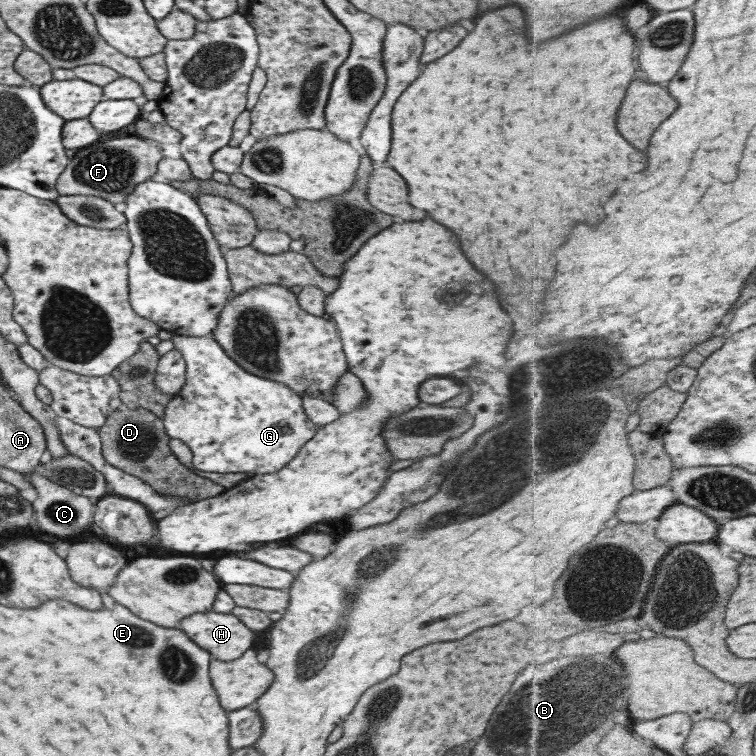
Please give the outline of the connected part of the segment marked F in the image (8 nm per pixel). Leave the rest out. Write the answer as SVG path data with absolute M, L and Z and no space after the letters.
M134 134L123 138L112 138L107 141L98 140L86 148L79 149L69 159L69 163L56 182L56 192L58 192L59 196L94 196L106 199L108 202L116 205L118 202L125 202L138 184L147 181L156 172L162 174L168 180L164 181L166 184L170 184L171 182L188 182L187 180L193 176L189 162L186 162L182 157L178 159L162 157L161 144L158 142L148 141L136 137Z

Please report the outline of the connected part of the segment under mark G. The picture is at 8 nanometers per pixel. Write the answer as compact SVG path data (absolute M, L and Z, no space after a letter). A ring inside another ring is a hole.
M174 334L175 349L186 363L184 386L171 398L165 408L163 423L170 439L178 439L191 448L195 469L204 475L217 473L272 474L282 470L308 442L318 429L304 412L303 398L289 386L250 374L210 337Z

